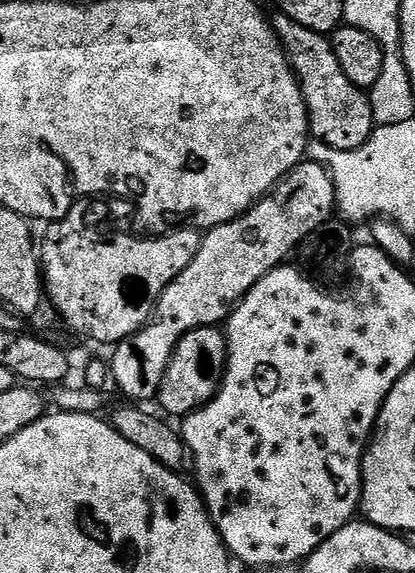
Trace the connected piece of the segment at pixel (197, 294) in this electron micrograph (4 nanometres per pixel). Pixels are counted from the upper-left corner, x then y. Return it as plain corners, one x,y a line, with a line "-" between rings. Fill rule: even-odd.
302,161
250,210
245,211
236,219
231,219
228,223
211,228
201,238
200,248
194,261
190,261
190,265
186,265
186,269
182,269
182,273
178,273
178,277
174,277
174,281
170,281
170,285
166,285
166,289
160,294
160,300
152,311
151,319
135,335
111,348
110,379
114,387
116,383
117,389
128,398
125,400
136,405
147,404
147,399
155,400
160,394
162,377
170,365
170,357
178,341
182,341
186,333
199,327
214,327
223,324
232,314
232,308
243,299
244,294
255,283
262,281
262,277
266,277
268,271
281,266
287,260
284,258
291,251
293,254
303,243
304,238
317,234
320,227
333,218
335,211
336,190
328,170
320,163

